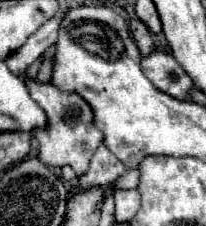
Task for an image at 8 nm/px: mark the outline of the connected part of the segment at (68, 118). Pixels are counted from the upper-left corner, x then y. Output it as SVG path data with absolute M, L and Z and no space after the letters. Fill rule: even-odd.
M23 76L23 82L31 94L31 98L45 110L47 114L47 126L45 128L35 128L33 134L39 142L39 160L45 162L47 166L65 166L69 164L79 176L87 172L89 160L95 154L97 146L103 142L103 134L95 128L93 124L93 110L91 106L77 96L75 92L65 92L59 90L53 82L37 82L29 76ZM91 126L91 128L89 128Z

